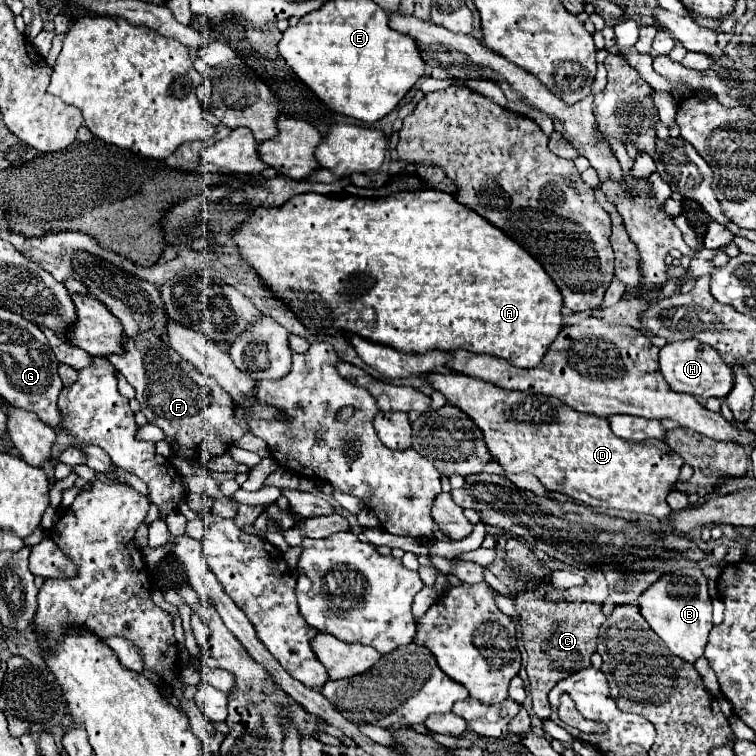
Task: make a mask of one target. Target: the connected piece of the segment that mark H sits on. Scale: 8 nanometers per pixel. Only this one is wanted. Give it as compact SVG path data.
M696 338L666 344L660 350L660 372L672 390L686 392L686 394L700 396L700 398L710 398L710 396L724 398L732 390L732 384L734 384L732 370L722 360L722 356L708 344L698 342Z

